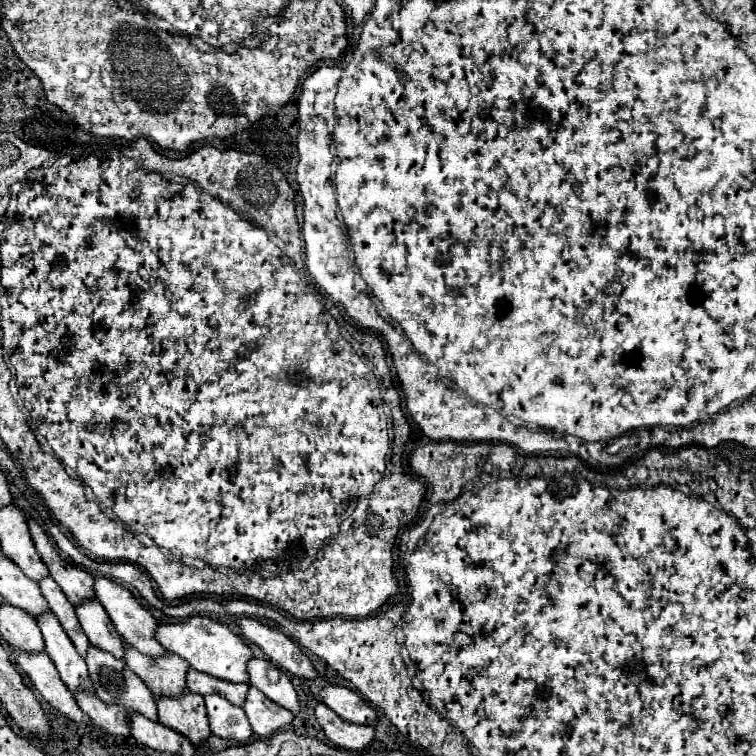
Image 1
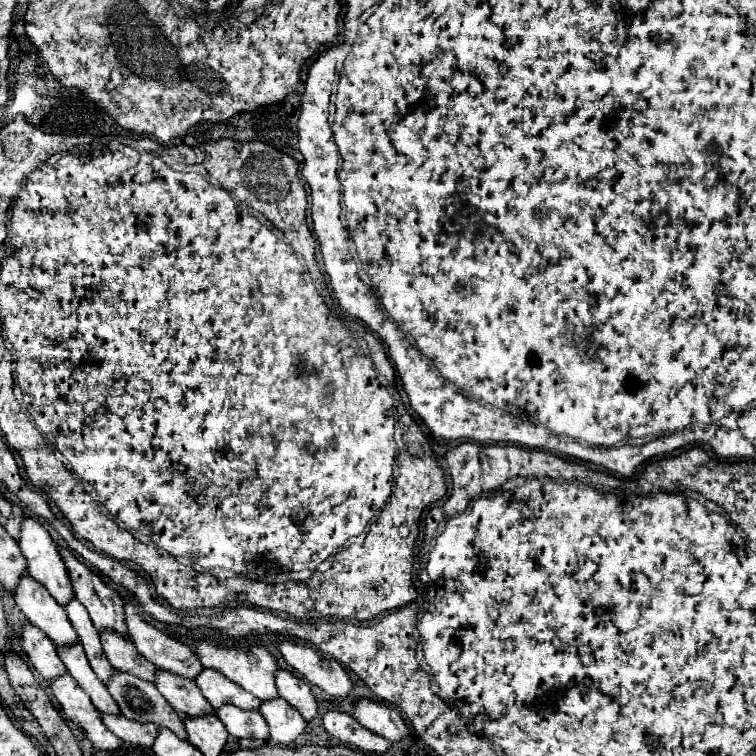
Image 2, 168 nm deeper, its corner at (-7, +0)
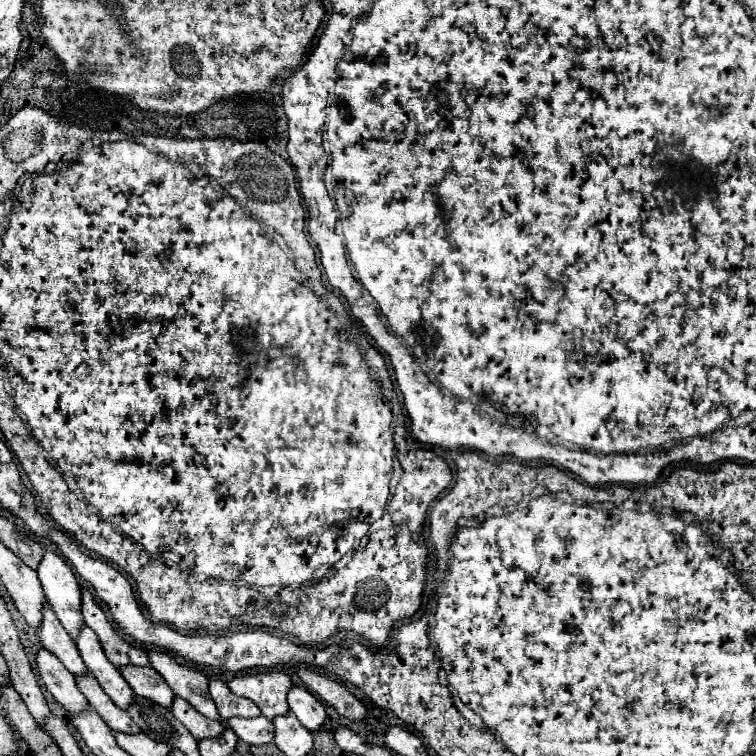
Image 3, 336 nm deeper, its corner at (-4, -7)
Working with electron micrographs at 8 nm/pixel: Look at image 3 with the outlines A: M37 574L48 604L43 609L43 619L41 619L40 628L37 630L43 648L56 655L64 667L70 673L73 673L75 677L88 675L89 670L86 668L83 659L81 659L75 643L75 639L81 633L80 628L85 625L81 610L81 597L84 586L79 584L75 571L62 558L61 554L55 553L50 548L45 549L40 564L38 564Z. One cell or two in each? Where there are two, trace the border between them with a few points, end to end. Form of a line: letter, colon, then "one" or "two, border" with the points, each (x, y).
A: two, border (48, 604), (63, 629), (74, 640)

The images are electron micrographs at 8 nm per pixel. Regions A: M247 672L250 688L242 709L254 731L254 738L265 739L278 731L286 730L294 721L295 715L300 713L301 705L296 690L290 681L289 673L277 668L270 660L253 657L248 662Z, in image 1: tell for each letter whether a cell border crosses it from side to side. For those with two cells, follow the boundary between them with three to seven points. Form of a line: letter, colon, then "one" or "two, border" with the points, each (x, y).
A: two, border (250, 685), (257, 687), (265, 695), (288, 709), (294, 715)

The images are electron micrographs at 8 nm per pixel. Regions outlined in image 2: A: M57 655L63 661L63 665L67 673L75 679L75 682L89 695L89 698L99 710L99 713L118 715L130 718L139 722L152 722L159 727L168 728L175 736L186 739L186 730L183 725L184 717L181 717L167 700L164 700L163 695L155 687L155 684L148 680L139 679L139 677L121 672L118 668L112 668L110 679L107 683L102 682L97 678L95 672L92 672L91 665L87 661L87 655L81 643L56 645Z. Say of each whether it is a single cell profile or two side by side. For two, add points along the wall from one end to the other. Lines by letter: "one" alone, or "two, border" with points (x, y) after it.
A: two, border (105, 683), (104, 685), (109, 695), (118, 705), (120, 712)

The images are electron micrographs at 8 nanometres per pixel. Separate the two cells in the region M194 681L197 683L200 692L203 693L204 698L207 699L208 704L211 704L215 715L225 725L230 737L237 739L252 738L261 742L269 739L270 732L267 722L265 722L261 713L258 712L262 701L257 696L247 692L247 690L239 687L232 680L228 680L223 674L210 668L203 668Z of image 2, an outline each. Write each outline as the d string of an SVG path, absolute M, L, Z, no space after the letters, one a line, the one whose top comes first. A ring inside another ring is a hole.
M203 668L194 681L213 709L222 704L233 704L242 710L258 710L262 703L257 696L210 668Z
M222 704L221 707L214 709L214 713L225 725L230 737L252 738L261 742L270 737L267 722L258 710L242 710L233 704Z

